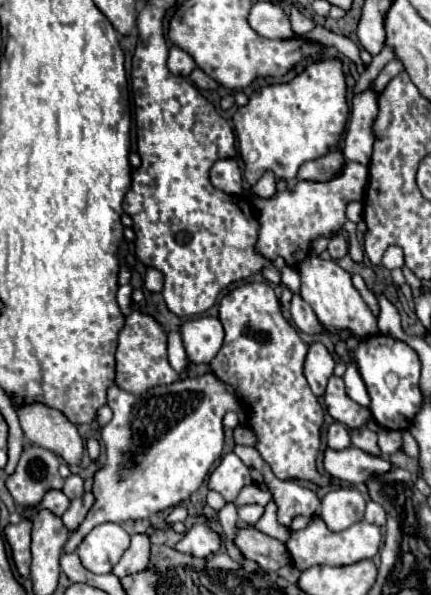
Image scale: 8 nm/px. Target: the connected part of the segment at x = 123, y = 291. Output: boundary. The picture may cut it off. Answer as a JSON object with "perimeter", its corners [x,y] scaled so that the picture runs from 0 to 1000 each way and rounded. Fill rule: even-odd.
{"perimeter":[[[292,477],[278,481],[269,494],[274,513],[290,533],[295,533],[304,524],[306,489],[306,481],[302,477]]]}

